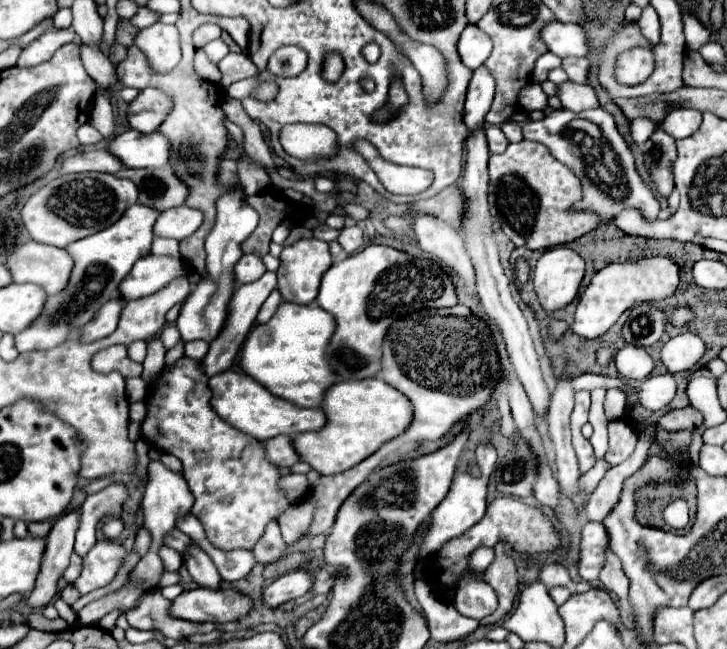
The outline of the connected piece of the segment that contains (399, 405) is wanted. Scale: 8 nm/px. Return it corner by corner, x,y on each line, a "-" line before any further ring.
382,379
334,383
324,393
322,411
326,415
326,425
320,431
300,433
292,439
300,461
308,463
320,475
336,475
358,465
386,441
400,435
412,419
410,401

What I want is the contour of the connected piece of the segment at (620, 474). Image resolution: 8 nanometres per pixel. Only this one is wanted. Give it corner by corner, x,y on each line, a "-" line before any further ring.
644,427
644,433
638,435
636,451
624,463
610,467
606,471
604,479
600,481
596,491
590,495
590,501
586,505
586,517
588,519
604,521
604,517
618,505
622,489
624,489
624,481
628,477
632,477
646,463
652,437
654,437
654,427

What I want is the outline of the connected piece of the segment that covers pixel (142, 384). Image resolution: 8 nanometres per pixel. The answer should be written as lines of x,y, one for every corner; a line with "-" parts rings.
126,379
126,395
130,399
130,403
136,401
144,401
146,397
146,381
144,379

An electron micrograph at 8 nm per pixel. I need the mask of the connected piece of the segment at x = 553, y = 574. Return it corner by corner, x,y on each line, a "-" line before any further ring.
544,563
540,571
540,581
552,589
552,587
572,587
574,581
568,573
568,569
560,563

